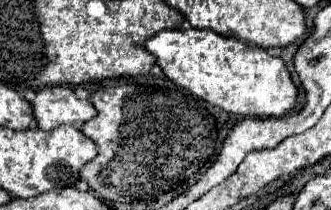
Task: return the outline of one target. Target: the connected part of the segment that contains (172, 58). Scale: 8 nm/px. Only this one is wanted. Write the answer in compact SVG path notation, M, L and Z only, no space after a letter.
M175 28L163 30L151 36L145 44L157 64L161 66L165 78L175 86L193 96L195 99L205 100L211 106L217 106L229 114L243 116L243 118L269 118L269 116L283 116L287 114L297 102L297 88L287 72L285 62L279 56L271 56L257 46L249 46L235 38L223 38L211 30L195 30L195 28Z

